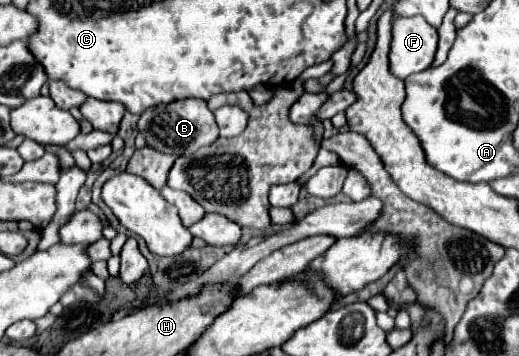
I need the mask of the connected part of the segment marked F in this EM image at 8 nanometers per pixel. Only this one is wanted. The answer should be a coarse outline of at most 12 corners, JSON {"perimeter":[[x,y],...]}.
{"perimeter":[[421,16],[393,18],[389,68],[405,80],[431,66],[437,30]]}

